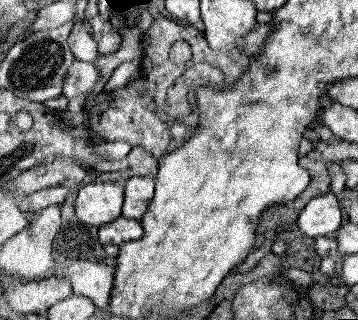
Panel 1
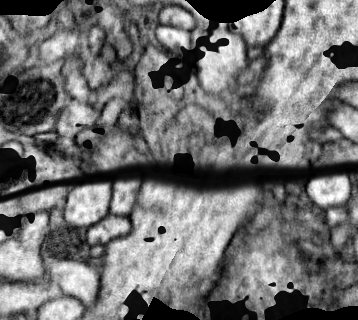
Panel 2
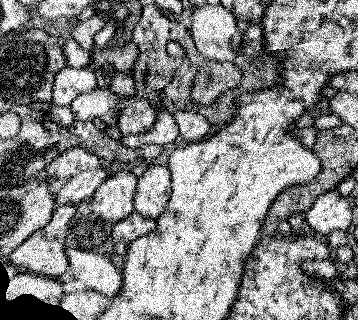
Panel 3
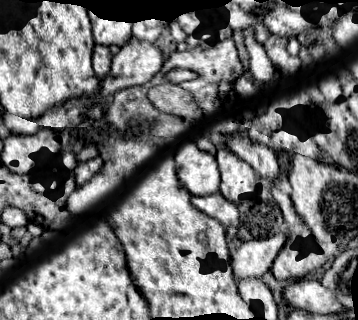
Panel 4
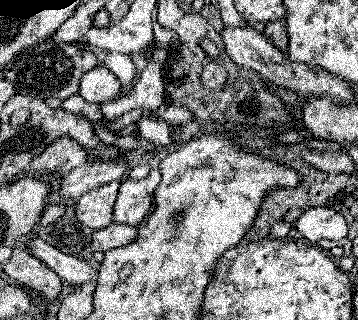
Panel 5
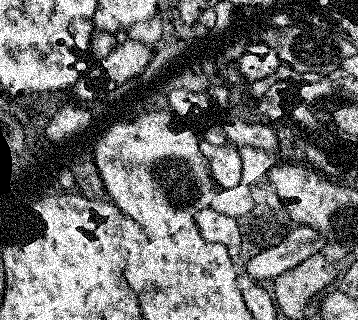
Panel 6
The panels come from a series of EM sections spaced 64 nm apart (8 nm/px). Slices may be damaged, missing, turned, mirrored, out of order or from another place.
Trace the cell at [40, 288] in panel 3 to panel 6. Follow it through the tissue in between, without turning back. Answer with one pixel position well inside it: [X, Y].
[337, 309]

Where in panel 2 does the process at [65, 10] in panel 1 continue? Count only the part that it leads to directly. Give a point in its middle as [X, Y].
[64, 43]

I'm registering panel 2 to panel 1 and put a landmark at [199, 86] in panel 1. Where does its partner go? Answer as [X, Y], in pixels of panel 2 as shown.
[191, 133]

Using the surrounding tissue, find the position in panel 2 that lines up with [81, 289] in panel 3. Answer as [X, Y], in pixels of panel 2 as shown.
[59, 297]

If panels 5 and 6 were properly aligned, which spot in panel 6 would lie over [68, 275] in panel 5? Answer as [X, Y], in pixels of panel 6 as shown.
[267, 273]

